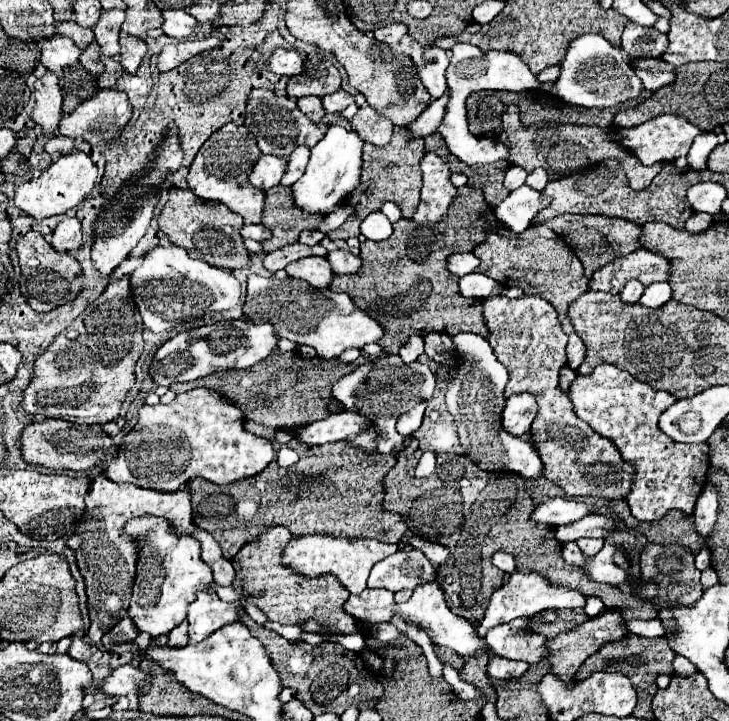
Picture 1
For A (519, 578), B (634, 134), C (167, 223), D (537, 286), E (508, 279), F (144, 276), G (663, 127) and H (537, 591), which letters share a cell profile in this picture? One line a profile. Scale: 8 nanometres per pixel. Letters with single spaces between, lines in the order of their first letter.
A H
B G
C
D E
F

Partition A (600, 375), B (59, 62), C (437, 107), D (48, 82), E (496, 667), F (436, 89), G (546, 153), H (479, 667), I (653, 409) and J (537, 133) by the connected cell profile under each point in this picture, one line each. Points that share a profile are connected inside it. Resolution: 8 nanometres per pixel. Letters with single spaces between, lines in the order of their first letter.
A I
B
C
D
E
F
G J
H

